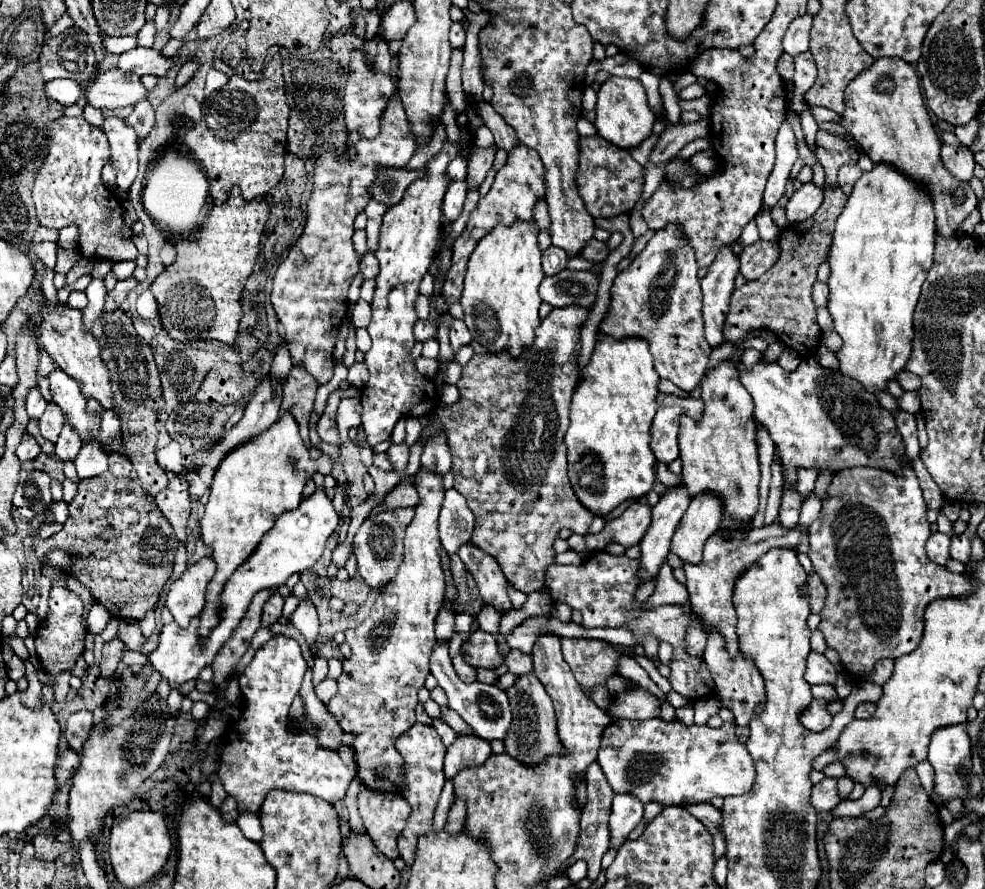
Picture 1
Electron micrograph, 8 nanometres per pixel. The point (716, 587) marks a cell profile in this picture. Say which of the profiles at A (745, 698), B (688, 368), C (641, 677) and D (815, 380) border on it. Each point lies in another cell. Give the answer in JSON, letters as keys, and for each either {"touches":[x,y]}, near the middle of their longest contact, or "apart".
{"A":{"touches":[724,643]},"B":"apart","C":"apart","D":{"touches":[786,526]}}

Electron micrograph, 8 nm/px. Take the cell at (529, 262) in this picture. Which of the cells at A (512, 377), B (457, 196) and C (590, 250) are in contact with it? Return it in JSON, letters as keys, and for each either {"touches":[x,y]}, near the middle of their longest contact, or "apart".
{"A":{"touches":[522,349]},"B":"apart","C":"apart"}

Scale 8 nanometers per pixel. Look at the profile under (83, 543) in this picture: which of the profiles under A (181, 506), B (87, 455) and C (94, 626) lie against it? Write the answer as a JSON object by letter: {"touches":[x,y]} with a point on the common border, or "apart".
{"A":{"touches":[166,519]},"B":{"touches":[99,474]},"C":{"touches":[105,607]}}

